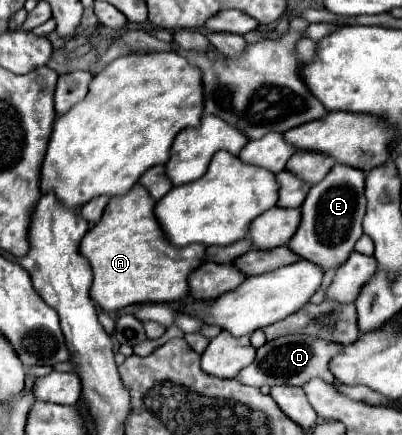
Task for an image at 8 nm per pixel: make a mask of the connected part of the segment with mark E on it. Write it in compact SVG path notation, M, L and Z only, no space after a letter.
M334 166L328 176L314 184L302 204L302 220L296 234L290 238L288 248L304 260L310 260L322 268L334 268L346 262L352 254L356 240L362 232L362 218L366 210L364 198L364 180L366 174L362 170L350 166Z

